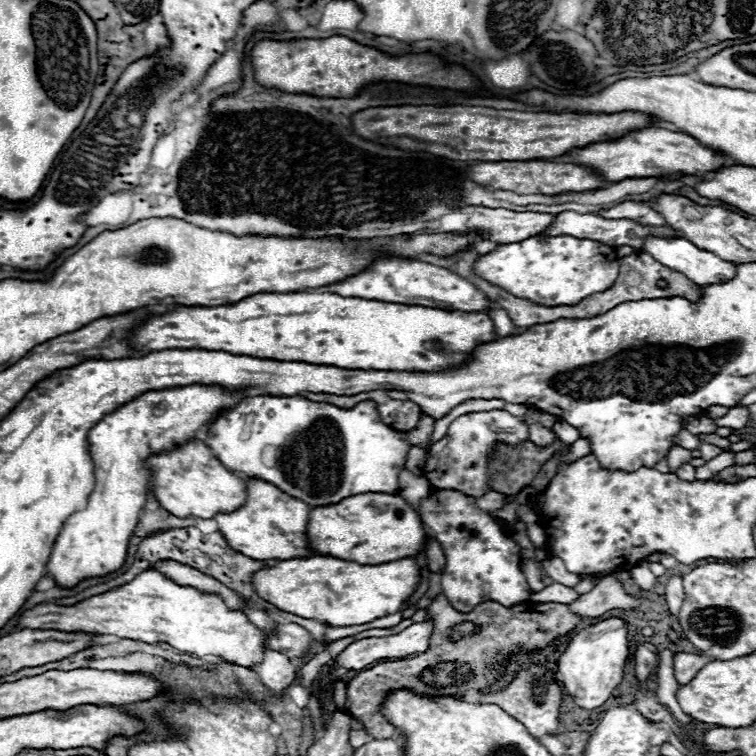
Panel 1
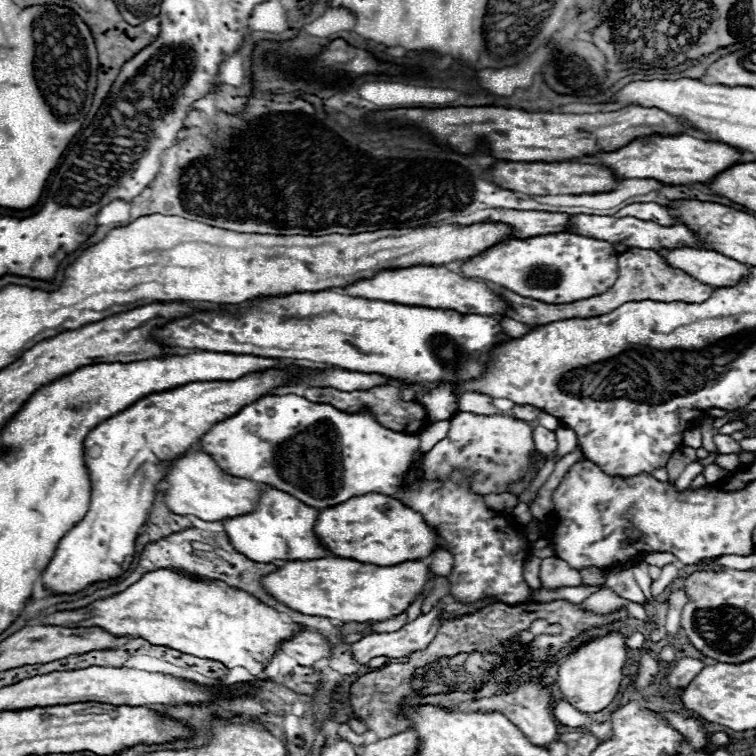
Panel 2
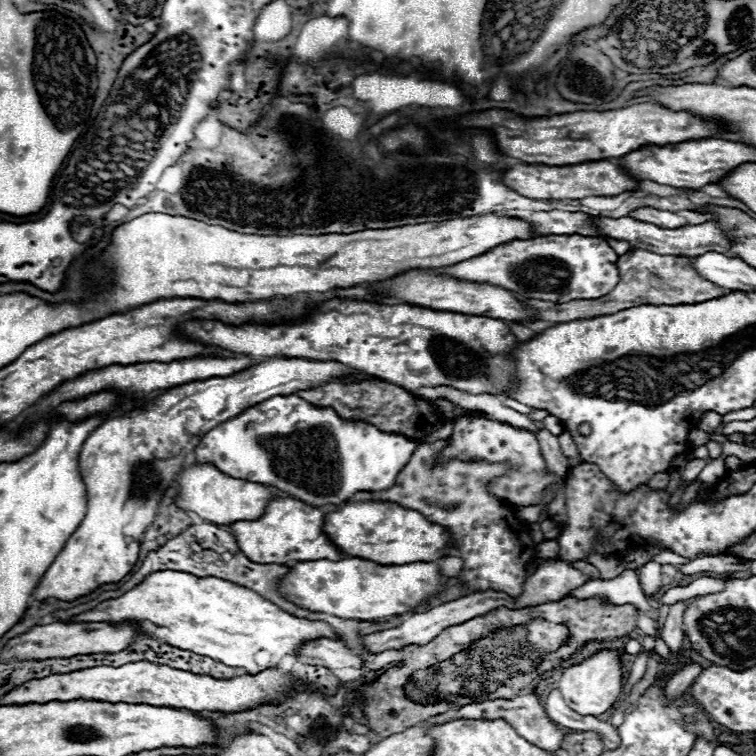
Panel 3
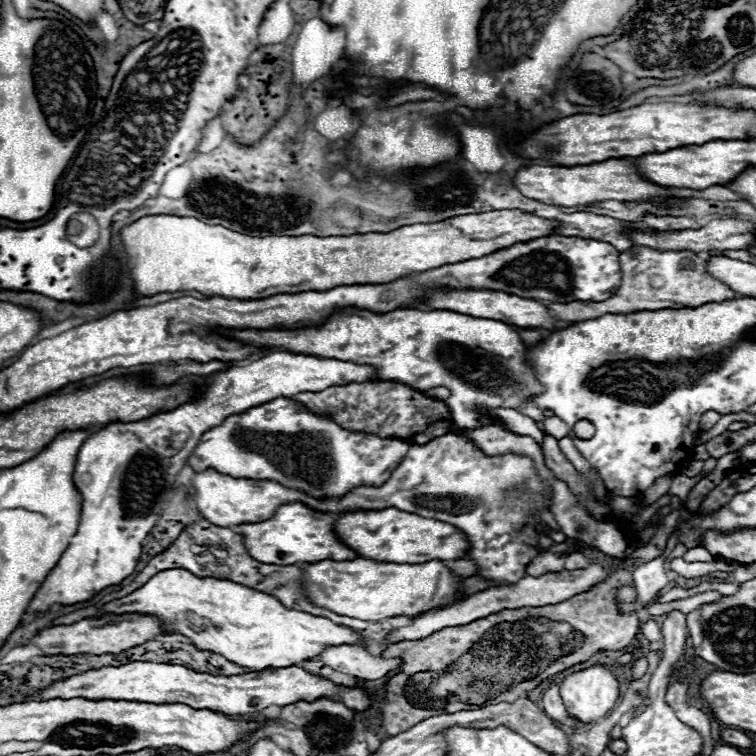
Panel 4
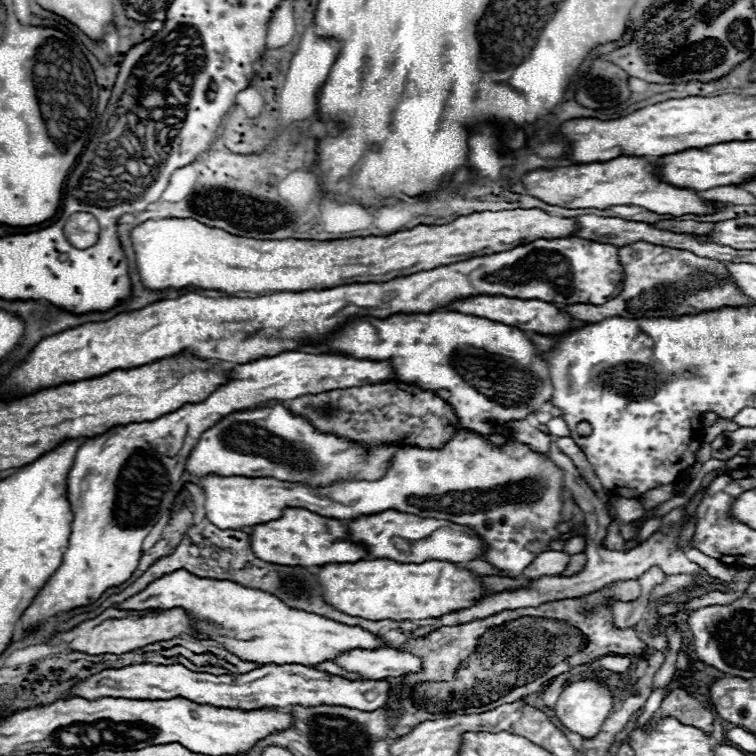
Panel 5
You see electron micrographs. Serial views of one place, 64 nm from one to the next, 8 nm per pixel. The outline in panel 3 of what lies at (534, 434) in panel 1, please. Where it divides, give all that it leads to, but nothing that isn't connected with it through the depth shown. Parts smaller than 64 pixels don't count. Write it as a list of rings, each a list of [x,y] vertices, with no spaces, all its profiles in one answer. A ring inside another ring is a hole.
[[[540,428],[540,430],[536,432],[536,438],[538,438],[538,444],[540,444],[540,452],[542,452],[544,460],[546,460],[546,466],[548,466],[554,474],[566,478],[566,476],[570,474],[572,464],[570,464],[570,460],[562,454],[560,444],[558,444],[558,438],[556,438],[554,434],[550,434],[548,430],[544,430],[544,428]]]

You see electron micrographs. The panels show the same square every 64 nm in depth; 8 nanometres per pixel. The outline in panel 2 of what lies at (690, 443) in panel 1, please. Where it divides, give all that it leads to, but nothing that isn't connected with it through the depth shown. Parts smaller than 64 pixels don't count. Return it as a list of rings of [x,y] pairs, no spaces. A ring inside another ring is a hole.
[[[686,430],[682,434],[682,444],[688,448],[700,448],[702,446],[702,432],[700,430]]]

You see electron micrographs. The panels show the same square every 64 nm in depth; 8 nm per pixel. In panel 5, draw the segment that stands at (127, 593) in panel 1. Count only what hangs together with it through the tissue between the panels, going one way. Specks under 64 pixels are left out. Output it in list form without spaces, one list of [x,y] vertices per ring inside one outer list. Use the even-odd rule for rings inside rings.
[[[174,570],[150,582],[144,590],[130,596],[128,600],[114,604],[120,610],[172,610],[182,608],[194,618],[194,628],[200,632],[200,638],[212,640],[218,646],[224,646],[228,652],[236,654],[244,662],[256,662],[258,666],[266,664],[304,664],[312,666],[324,660],[336,658],[336,654],[352,648],[376,650],[382,646],[382,640],[374,638],[370,632],[360,626],[348,626],[334,622],[330,618],[310,614],[304,610],[294,610],[284,606],[276,596],[240,586],[230,580],[198,578],[186,570]]]

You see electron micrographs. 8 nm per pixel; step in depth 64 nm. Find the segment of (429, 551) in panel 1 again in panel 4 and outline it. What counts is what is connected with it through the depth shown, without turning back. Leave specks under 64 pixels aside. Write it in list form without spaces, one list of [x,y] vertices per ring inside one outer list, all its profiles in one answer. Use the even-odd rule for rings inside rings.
[[[464,558],[454,560],[454,562],[446,562],[446,566],[448,566],[454,574],[458,574],[458,576],[470,576],[470,574],[476,570],[474,562],[472,562],[472,560],[464,560]]]

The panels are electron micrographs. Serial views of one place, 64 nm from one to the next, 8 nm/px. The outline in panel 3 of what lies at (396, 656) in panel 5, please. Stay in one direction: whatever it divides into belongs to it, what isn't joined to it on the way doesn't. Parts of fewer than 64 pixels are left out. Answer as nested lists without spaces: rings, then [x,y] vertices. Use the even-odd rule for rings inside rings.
[[[318,638],[318,640],[308,640],[300,646],[298,658],[304,664],[318,664],[318,666],[328,666],[330,670],[336,668],[362,668],[362,658],[354,656],[348,648],[344,648],[342,642],[330,640],[330,638]]]

